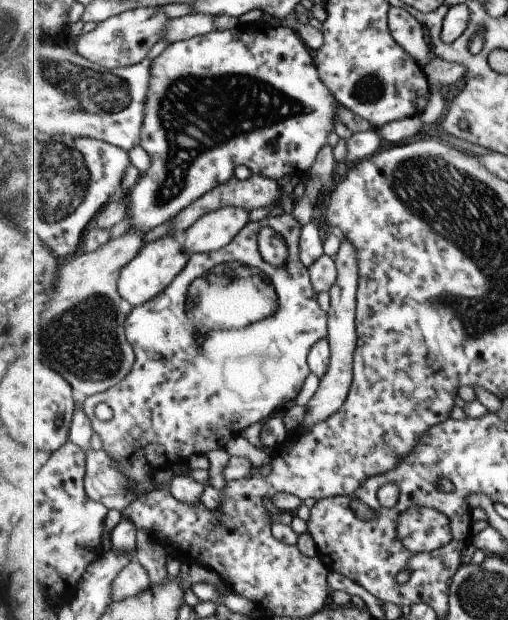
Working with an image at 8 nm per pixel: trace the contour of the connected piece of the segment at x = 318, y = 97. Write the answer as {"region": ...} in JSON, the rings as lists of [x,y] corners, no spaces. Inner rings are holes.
{"region":[[[240,24],[235,29],[215,30],[207,35],[195,36],[188,40],[179,40],[169,44],[164,51],[152,60],[150,77],[150,95],[146,101],[146,117],[142,127],[141,147],[150,157],[150,167],[140,175],[129,191],[129,229],[139,228],[146,232],[167,221],[174,220],[184,209],[201,199],[206,193],[226,184],[235,175],[239,165],[245,165],[252,174],[272,180],[283,179],[285,175],[307,175],[315,163],[319,152],[329,143],[329,135],[335,131],[338,99],[329,86],[321,79],[315,67],[315,54],[309,46],[291,28],[283,26],[247,26]]]}

